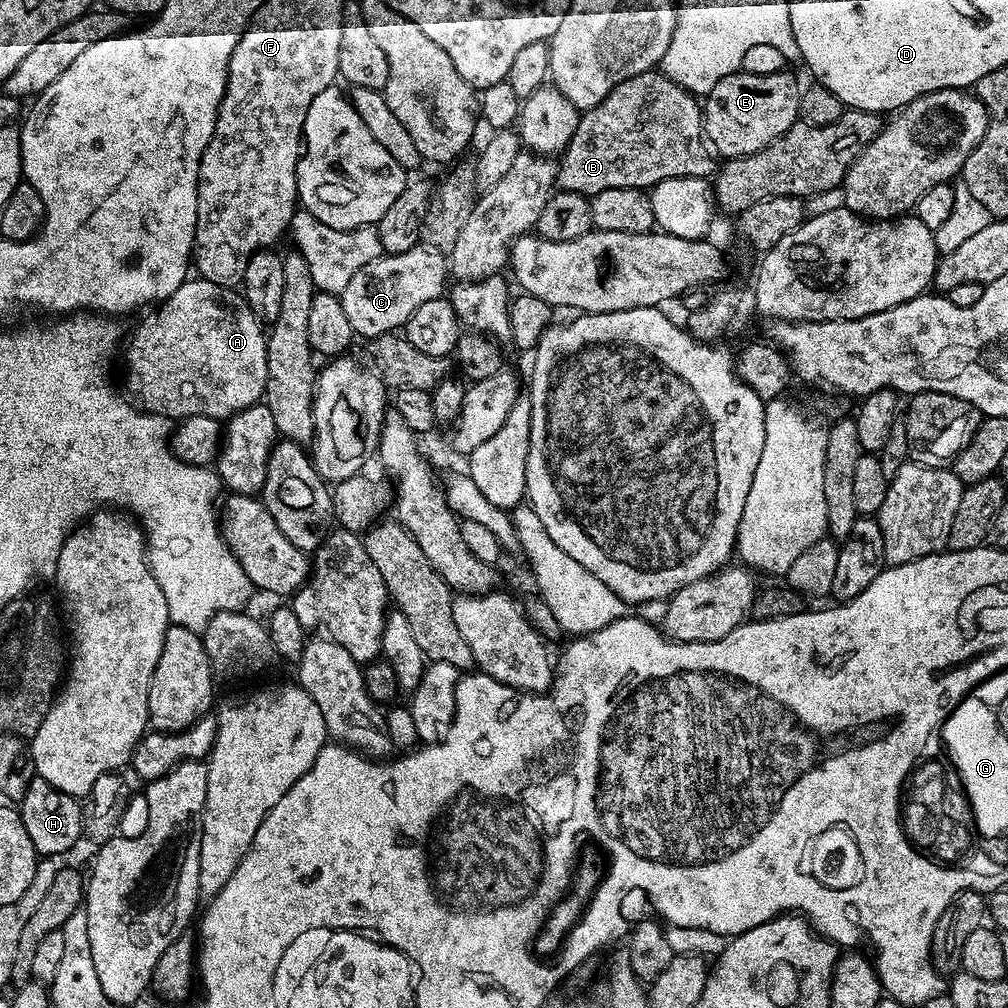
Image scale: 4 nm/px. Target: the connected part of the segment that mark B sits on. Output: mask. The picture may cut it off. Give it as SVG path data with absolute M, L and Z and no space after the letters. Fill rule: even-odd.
M653 70L643 72L637 76L631 76L622 81L618 86L614 86L614 90L610 90L608 95L603 97L589 112L585 111L581 115L578 126L574 130L574 134L570 138L570 142L564 148L562 155L559 157L556 166L556 188L562 192L577 192L586 197L597 196L602 190L614 190L615 188L639 188L641 190L651 190L655 188L658 182L662 182L666 178L674 178L675 176L703 176L711 177L714 172L714 164L712 168L713 153L710 151L709 145L706 143L702 135L702 104L699 99L688 89L683 88L681 84L675 84L670 77L665 76L663 71Z

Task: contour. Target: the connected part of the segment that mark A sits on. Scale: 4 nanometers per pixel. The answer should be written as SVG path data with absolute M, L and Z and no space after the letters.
M189 278L182 286L178 286L178 290L174 290L174 294L170 294L168 300L152 311L156 310L137 326L136 333L129 340L127 337L126 347L122 352L124 376L132 391L131 399L139 402L143 411L163 414L169 418L209 416L223 421L264 400L268 381L266 328L252 313L236 288L218 286L218 282L209 280Z

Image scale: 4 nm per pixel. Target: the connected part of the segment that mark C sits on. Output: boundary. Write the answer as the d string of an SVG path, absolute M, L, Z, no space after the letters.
M417 246L402 254L381 254L374 262L362 266L362 270L346 282L346 290L338 295L353 333L357 337L371 338L403 329L404 323L410 314L414 314L414 310L418 310L418 306L441 299L444 279L447 281L449 276L445 253Z

